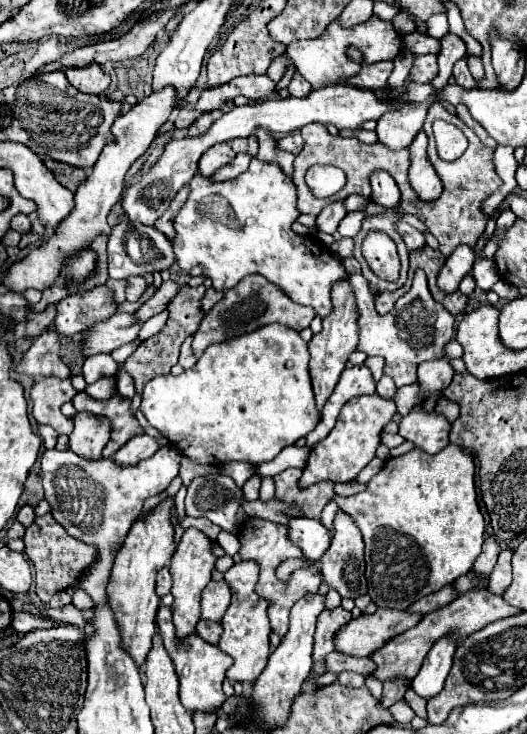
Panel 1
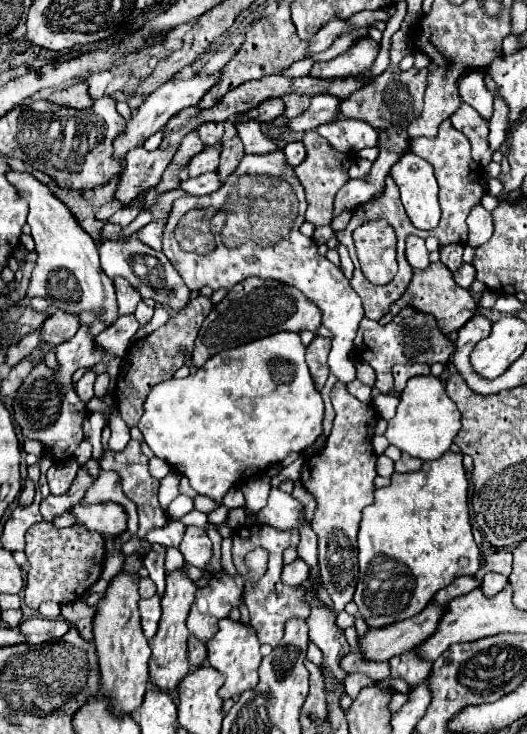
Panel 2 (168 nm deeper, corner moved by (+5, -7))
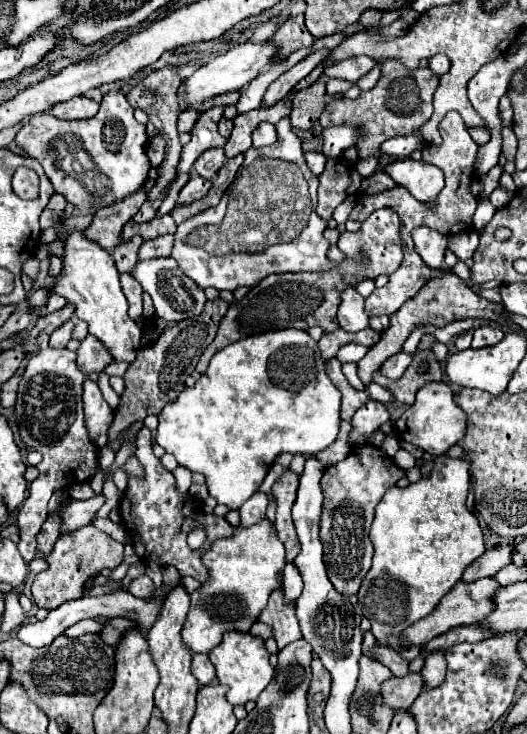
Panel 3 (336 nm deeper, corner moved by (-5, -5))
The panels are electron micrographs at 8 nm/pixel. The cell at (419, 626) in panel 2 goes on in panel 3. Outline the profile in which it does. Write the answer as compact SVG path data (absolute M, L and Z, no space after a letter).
M483 578L479 582L471 582L471 584L465 584L465 582L457 582L457 586L451 590L451 594L447 594L447 598L443 598L439 602L439 606L423 620L411 624L405 632L403 632L403 642L407 646L423 646L427 644L431 638L435 636L441 636L443 632L451 630L451 628L457 628L457 626L467 626L467 624L477 624L481 622L481 618L485 618L493 606L491 606L491 596L493 592L499 588L499 584L493 580L493 578Z

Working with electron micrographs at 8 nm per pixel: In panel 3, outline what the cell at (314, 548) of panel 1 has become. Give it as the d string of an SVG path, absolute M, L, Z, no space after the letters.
M287 564L283 570L283 592L287 600L297 600L303 590L303 580L295 564Z

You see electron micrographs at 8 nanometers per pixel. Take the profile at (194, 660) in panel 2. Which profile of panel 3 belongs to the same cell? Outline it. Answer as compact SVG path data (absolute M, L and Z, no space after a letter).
M193 654L193 666L191 666L195 678L199 680L201 686L205 684L211 684L215 680L215 668L209 660L207 654Z

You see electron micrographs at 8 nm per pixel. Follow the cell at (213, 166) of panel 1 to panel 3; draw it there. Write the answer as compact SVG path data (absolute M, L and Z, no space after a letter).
M211 148L207 152L201 154L201 158L197 158L195 162L195 172L207 180L213 180L215 174L219 172L219 168L225 164L225 152L223 148Z

